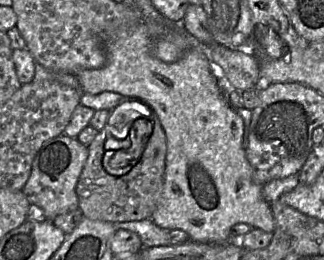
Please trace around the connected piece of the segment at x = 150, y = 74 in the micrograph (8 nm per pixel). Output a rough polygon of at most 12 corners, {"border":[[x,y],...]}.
{"border":[[142,21],[105,33],[74,74],[157,114],[166,135],[151,220],[224,244],[274,232],[244,123],[206,55],[166,63]]}

